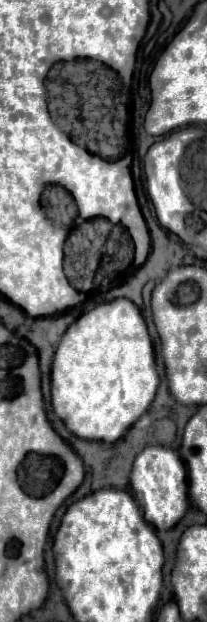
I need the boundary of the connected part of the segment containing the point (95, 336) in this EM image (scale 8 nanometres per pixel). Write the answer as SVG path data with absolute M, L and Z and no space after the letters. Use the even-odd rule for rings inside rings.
M128 298L98 304L62 336L52 362L52 408L80 438L116 442L150 408L158 372L146 322Z

